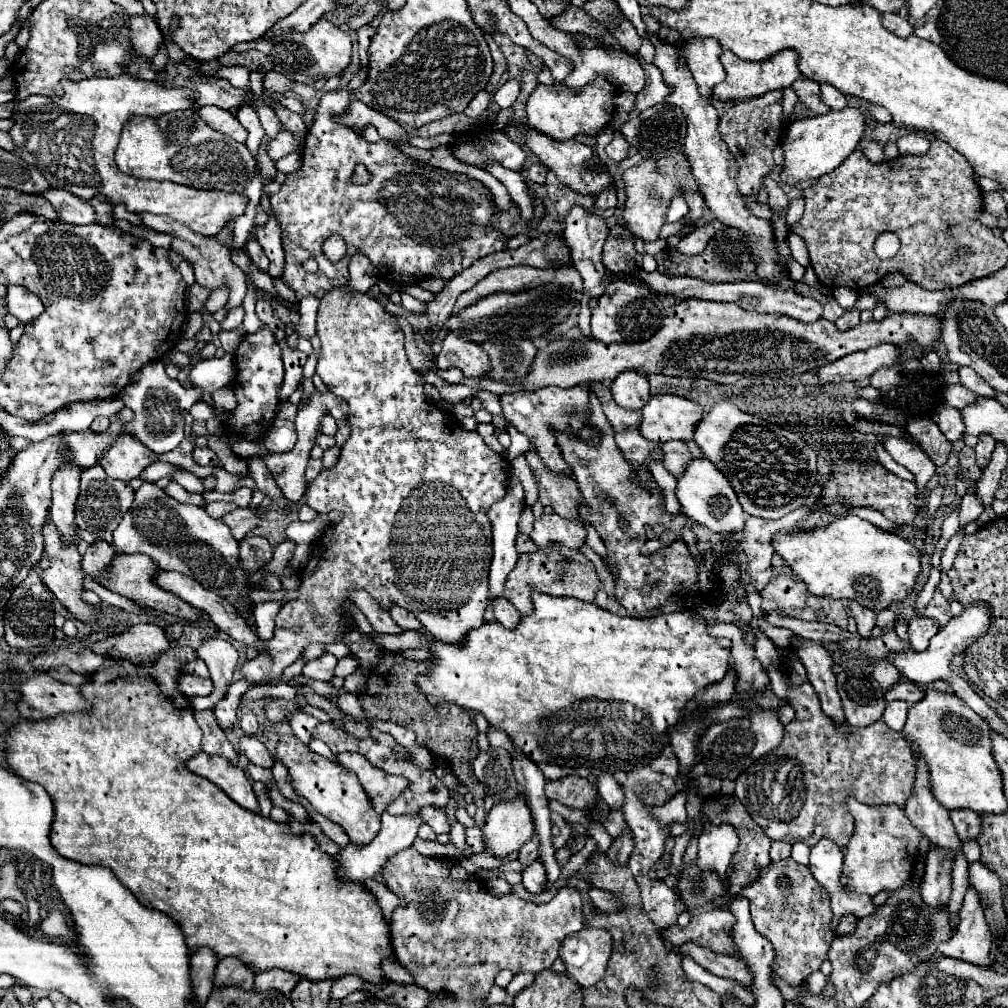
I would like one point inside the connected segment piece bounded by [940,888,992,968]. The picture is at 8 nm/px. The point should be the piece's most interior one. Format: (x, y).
(971, 942)

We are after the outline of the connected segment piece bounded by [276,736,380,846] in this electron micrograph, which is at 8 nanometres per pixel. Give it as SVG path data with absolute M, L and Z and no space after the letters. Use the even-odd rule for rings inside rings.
M296 736L280 738L278 748L276 748L276 758L292 774L294 790L302 798L306 798L318 814L326 816L334 824L340 824L344 828L344 832L348 834L350 842L354 842L356 846L364 846L364 844L372 842L372 838L380 832L380 816L372 808L368 796L364 794L364 788L360 786L358 778L350 770L310 752Z

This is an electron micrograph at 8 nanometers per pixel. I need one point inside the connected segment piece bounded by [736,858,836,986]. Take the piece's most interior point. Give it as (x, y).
(788, 906)

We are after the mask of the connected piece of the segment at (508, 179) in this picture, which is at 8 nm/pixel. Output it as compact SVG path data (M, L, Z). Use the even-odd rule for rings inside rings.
M488 162L488 164L484 166L484 170L490 172L494 178L498 178L498 180L506 186L506 190L508 190L510 198L514 200L514 204L520 206L522 220L534 222L534 220L532 220L532 218L534 218L534 216L532 216L532 214L534 214L534 204L532 204L534 200L532 200L532 194L530 194L530 188L528 188L528 182L526 182L524 174L522 174L522 172L508 170L508 168L504 168L500 162Z

